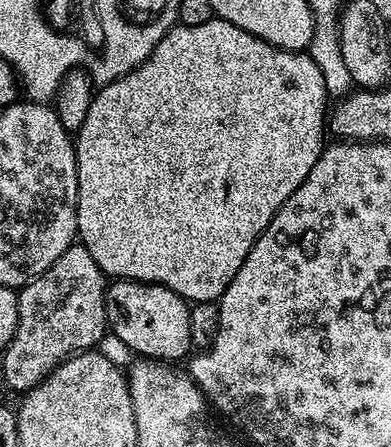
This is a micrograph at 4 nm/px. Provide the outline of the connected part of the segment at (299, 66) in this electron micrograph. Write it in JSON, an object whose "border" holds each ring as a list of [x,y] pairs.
{"border":[[[216,16],[209,23],[201,23],[201,27],[177,24],[164,35],[138,67],[129,70],[124,77],[104,84],[92,96],[88,115],[79,131],[74,134],[78,240],[87,248],[89,255],[93,255],[97,267],[108,278],[169,287],[169,291],[188,303],[218,302],[229,287],[233,275],[241,271],[241,263],[245,263],[245,255],[249,255],[253,243],[257,243],[289,195],[293,195],[309,171],[313,171],[313,163],[317,163],[325,148],[323,133],[325,137],[328,121],[329,98],[325,79],[310,52],[290,53],[278,49],[249,35],[249,31],[241,31],[241,27],[233,27],[233,23]]]}

